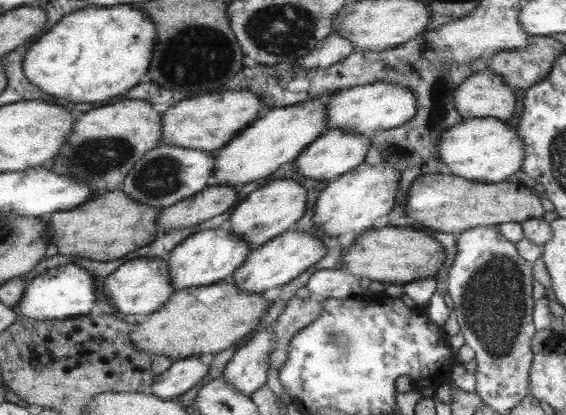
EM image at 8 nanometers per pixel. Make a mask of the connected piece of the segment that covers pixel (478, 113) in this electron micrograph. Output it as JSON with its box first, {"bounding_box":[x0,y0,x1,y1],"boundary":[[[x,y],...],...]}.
{"bounding_box":[454,71,515,121],"boundary":[[[475,71],[454,92],[454,107],[463,115],[462,120],[483,117],[509,121],[515,107],[515,93],[495,72]]]}

